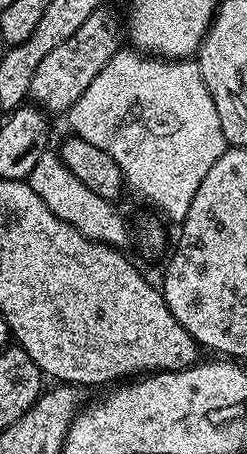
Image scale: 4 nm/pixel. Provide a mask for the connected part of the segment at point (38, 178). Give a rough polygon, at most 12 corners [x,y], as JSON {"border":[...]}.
{"border":[[46,151],[27,180],[90,241],[121,247],[118,206],[79,183]]}

